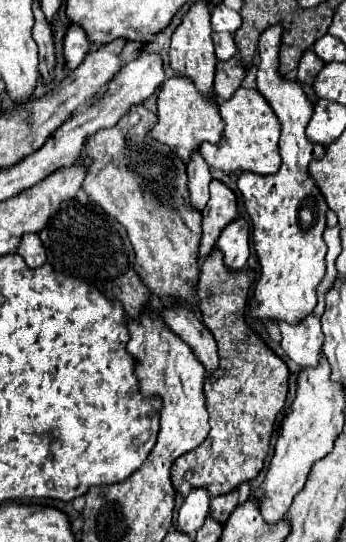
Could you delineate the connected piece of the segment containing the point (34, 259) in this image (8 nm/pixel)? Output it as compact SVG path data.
M26 234L16 252L24 258L24 262L30 268L38 268L46 262L46 252L44 252L44 246L42 246L38 234Z

